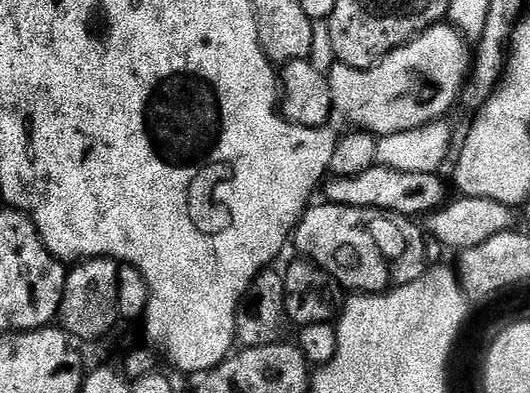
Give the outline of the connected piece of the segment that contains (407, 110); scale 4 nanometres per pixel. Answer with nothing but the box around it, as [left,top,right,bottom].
[327,23,470,137]

